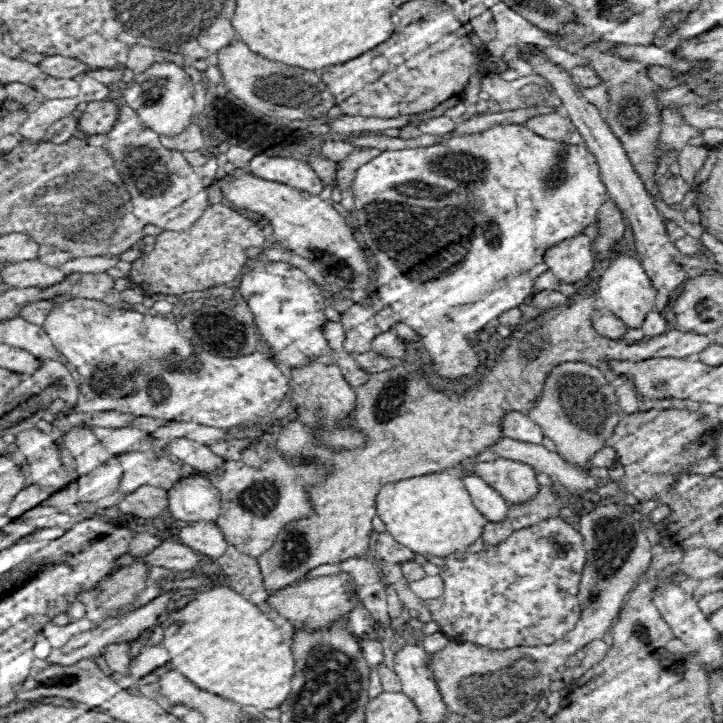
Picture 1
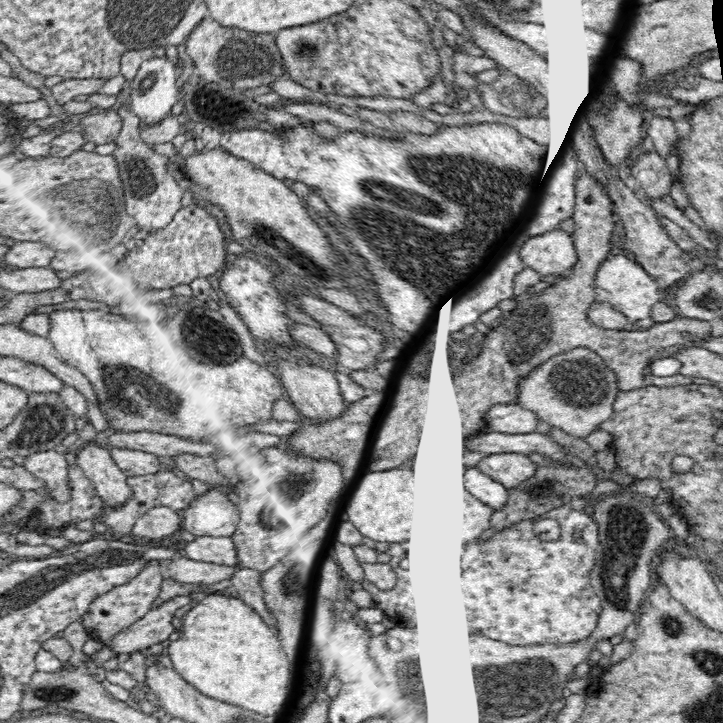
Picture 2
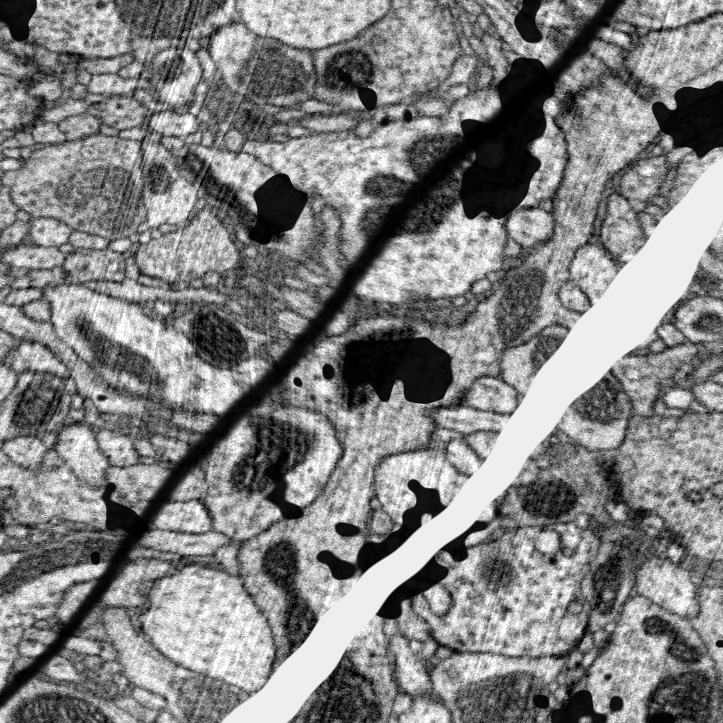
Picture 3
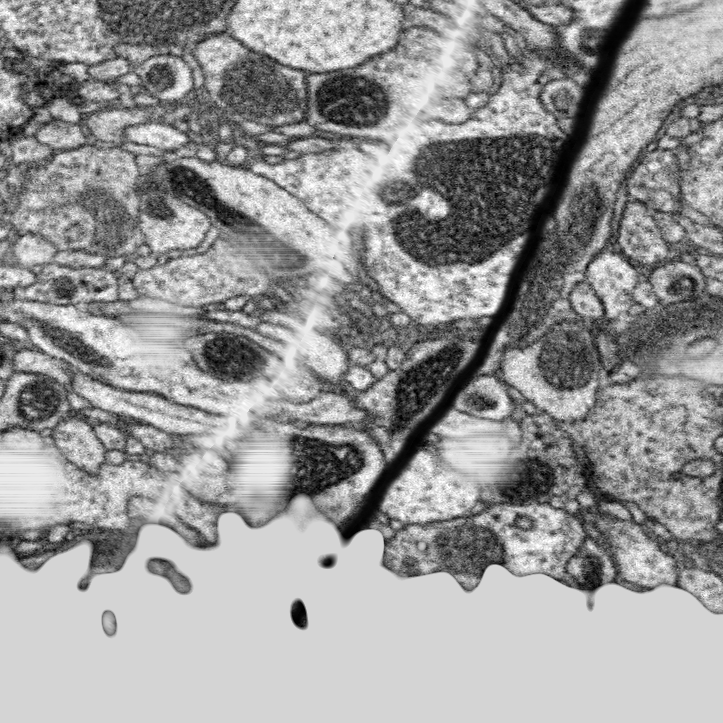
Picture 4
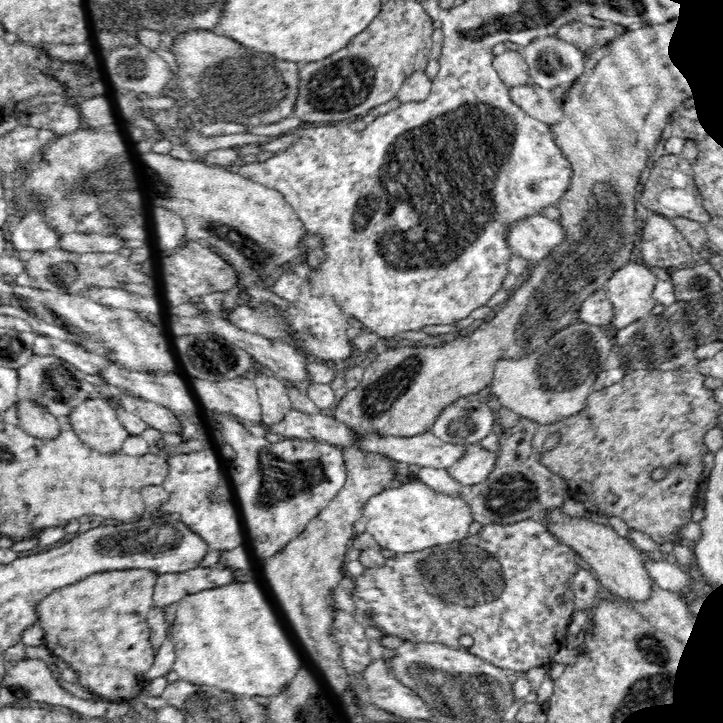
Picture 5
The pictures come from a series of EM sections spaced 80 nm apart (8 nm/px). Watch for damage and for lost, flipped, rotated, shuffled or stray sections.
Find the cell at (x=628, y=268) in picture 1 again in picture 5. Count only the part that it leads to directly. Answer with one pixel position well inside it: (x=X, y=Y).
(x=633, y=287)

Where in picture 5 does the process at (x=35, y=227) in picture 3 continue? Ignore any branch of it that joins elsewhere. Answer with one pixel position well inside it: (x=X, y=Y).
(x=30, y=235)

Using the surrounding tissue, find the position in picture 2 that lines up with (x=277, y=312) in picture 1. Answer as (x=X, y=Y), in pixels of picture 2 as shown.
(x=253, y=311)

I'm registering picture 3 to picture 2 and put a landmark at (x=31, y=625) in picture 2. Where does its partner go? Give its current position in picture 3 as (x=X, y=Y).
(x=17, y=614)

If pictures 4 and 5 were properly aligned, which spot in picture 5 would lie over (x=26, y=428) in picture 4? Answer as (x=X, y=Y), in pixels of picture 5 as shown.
(x=47, y=417)

